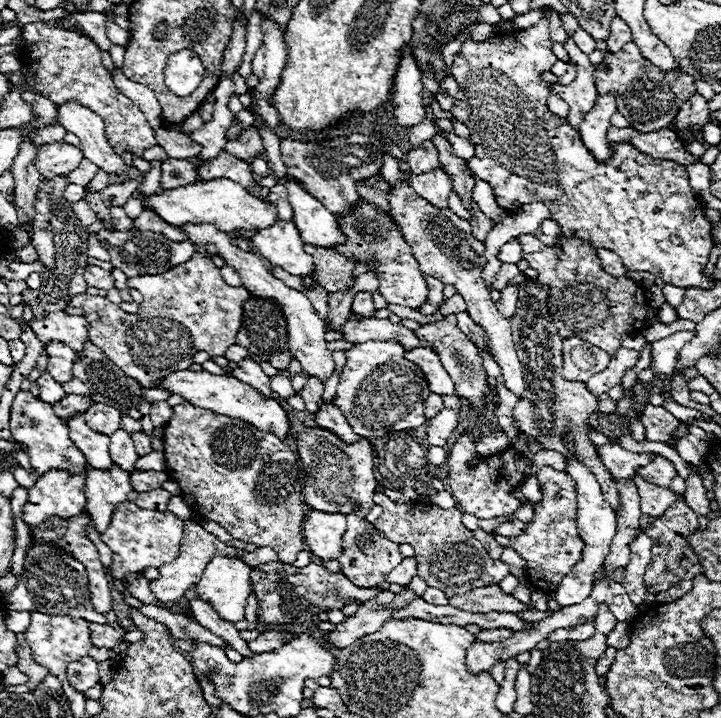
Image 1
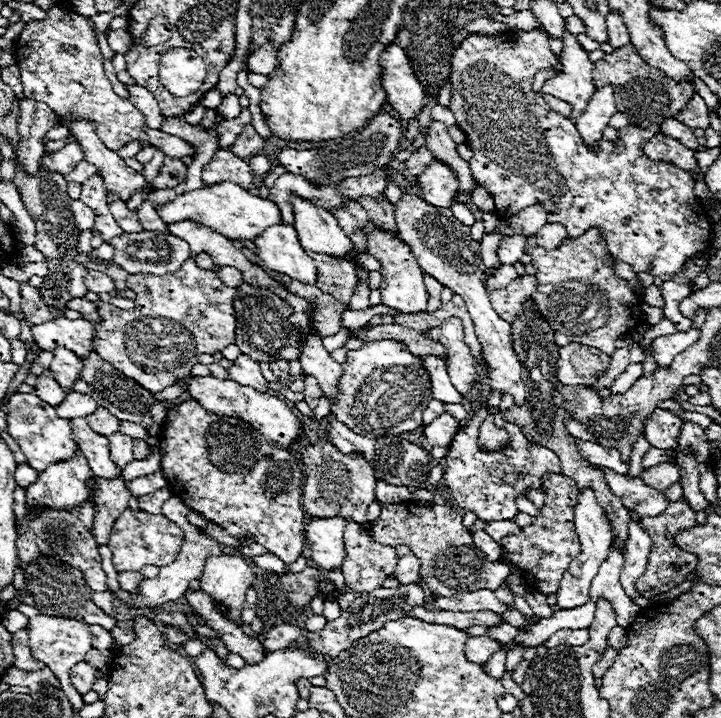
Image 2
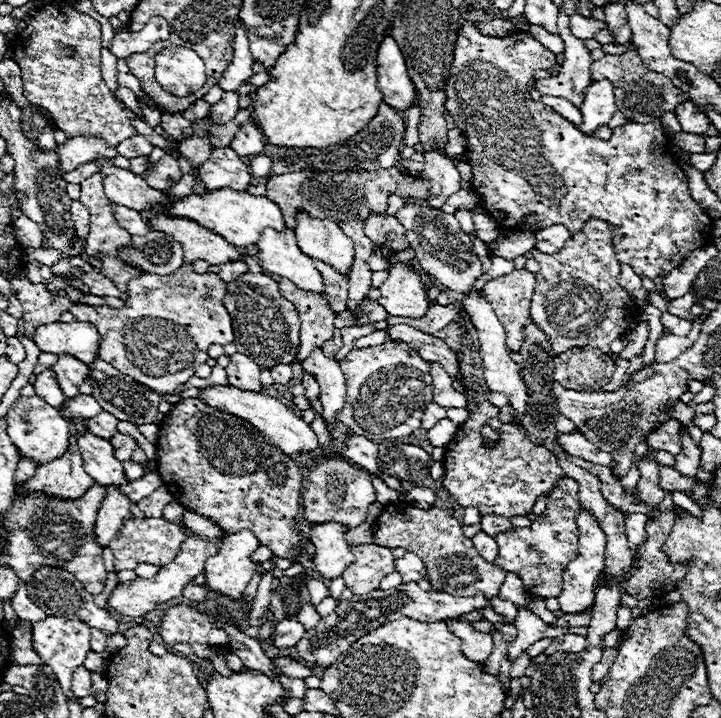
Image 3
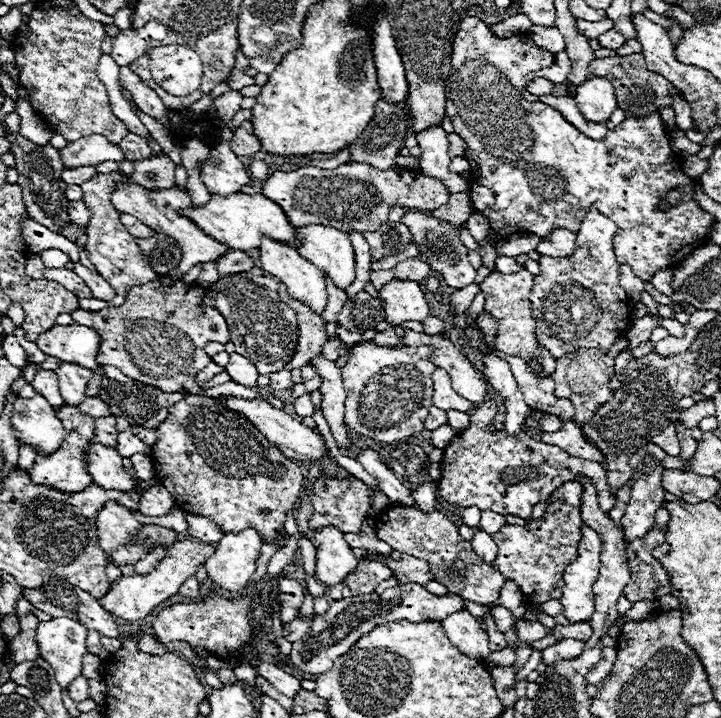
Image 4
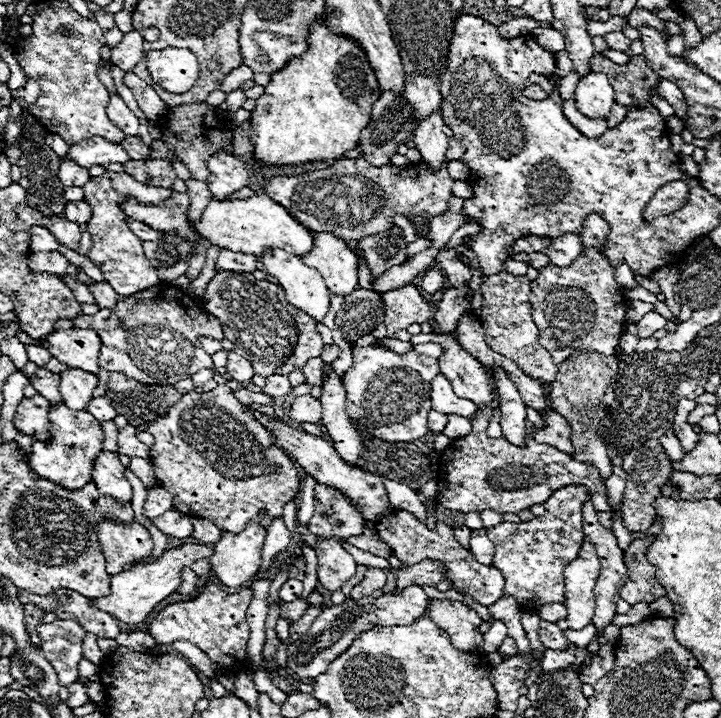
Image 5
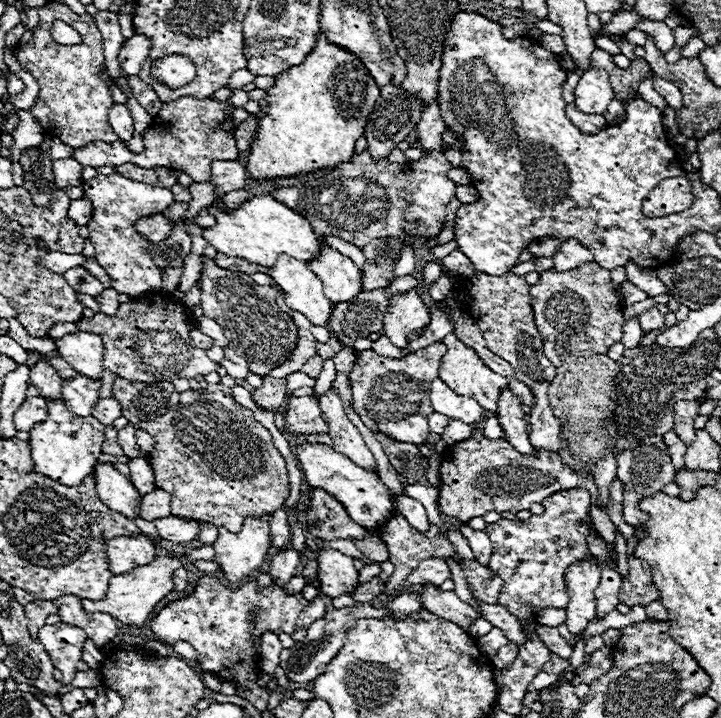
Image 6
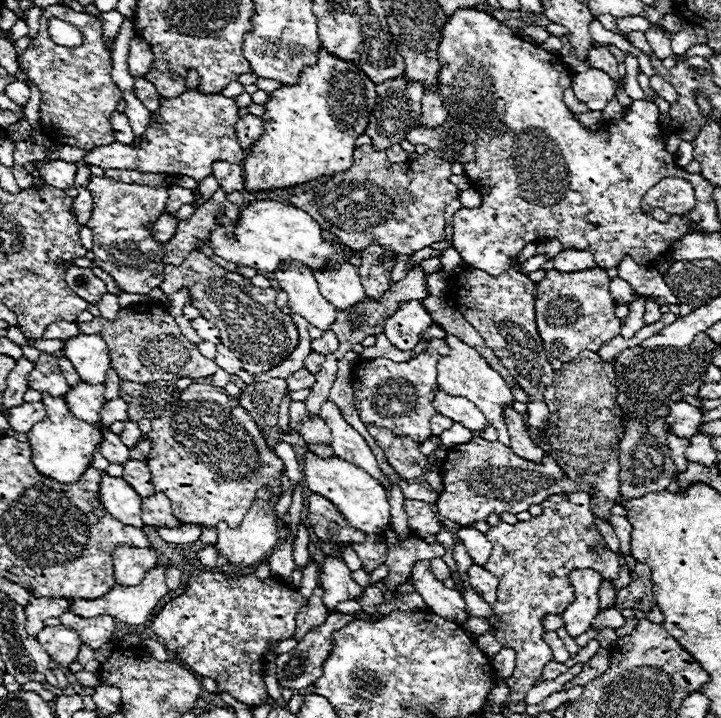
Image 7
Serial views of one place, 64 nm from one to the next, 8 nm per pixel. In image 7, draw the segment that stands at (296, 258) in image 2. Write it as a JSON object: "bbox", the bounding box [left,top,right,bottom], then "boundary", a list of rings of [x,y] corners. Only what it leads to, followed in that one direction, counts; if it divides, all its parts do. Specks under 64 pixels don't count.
{"bbox":[274,262,336,332],"boundary":[[[290,262],[286,268],[288,270],[284,272],[276,272],[274,280],[278,280],[280,288],[288,294],[288,308],[306,318],[306,322],[314,328],[328,332],[336,320],[336,310],[320,294],[314,274],[298,262]]]}

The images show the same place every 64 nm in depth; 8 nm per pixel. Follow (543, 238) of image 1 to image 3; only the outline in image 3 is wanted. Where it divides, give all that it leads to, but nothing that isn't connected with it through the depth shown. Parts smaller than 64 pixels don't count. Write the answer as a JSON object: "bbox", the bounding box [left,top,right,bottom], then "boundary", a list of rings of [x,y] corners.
{"bbox":[534,224,572,254],"boundary":[[[554,224],[550,228],[544,228],[542,232],[534,232],[534,238],[536,238],[536,248],[544,254],[556,254],[564,248],[564,244],[572,238],[572,234],[560,226],[560,224]]]}

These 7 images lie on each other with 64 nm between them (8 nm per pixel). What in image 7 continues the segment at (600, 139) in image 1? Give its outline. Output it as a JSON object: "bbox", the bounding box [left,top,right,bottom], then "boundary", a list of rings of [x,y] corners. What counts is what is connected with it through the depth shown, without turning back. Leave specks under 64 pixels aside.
{"bbox":[572,68,616,112],"boundary":[[[596,68],[572,76],[574,96],[594,112],[602,112],[606,108],[606,104],[614,98],[614,88],[616,84],[612,78]]]}

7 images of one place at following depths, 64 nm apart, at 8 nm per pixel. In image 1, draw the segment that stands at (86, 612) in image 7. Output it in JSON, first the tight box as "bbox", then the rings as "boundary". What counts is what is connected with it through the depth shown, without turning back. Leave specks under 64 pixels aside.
{"bbox":[150,496,280,602],"boundary":[[[180,496],[170,498],[166,512],[172,512],[172,514],[176,514],[178,518],[184,520],[184,540],[182,540],[182,548],[180,548],[178,560],[172,560],[170,564],[164,564],[164,566],[160,568],[160,578],[154,580],[154,582],[150,582],[150,590],[152,590],[152,594],[156,596],[158,602],[176,602],[178,598],[182,598],[182,596],[186,594],[186,590],[188,590],[192,584],[196,584],[196,582],[200,580],[200,576],[202,576],[206,564],[210,562],[210,556],[238,556],[238,558],[246,560],[252,568],[254,568],[254,566],[260,566],[260,564],[268,564],[268,562],[280,562],[280,558],[276,556],[276,552],[274,552],[272,548],[258,548],[256,552],[246,554],[246,552],[242,552],[242,550],[236,550],[236,548],[230,548],[230,546],[222,544],[216,536],[208,534],[200,524],[196,524],[196,522],[190,520],[192,508],[190,508],[184,500],[180,500]]]}

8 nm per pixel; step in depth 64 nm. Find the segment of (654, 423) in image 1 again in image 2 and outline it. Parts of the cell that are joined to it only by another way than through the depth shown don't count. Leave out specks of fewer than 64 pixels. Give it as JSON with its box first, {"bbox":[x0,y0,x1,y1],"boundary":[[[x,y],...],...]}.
{"bbox":[644,410,682,452],"boundary":[[[654,410],[654,416],[646,420],[644,436],[650,442],[650,446],[660,448],[660,450],[674,450],[678,452],[678,438],[680,438],[680,428],[682,420],[670,414],[668,410]]]}

